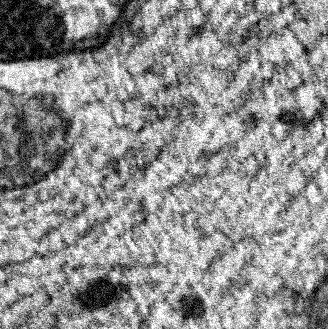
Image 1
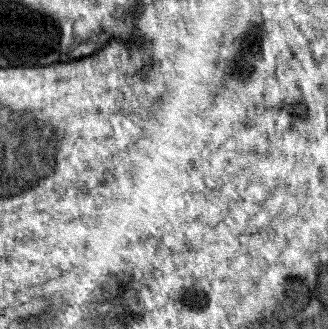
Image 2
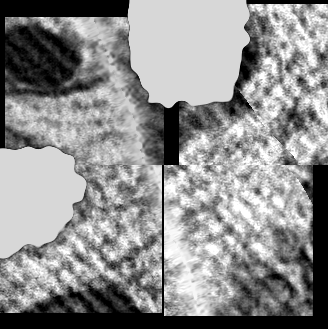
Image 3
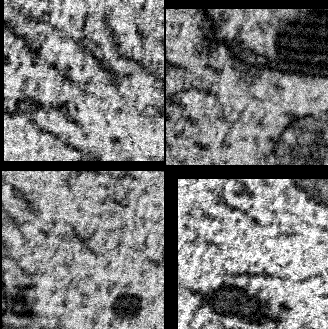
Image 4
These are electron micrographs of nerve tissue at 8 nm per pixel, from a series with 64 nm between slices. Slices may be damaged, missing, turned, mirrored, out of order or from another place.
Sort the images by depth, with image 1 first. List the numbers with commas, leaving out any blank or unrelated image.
1, 4, 2, 3

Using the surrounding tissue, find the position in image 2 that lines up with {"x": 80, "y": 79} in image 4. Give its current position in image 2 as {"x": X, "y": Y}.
{"x": 265, "y": 68}

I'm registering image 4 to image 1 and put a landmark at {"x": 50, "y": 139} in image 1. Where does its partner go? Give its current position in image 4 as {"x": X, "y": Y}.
{"x": 289, "y": 155}

